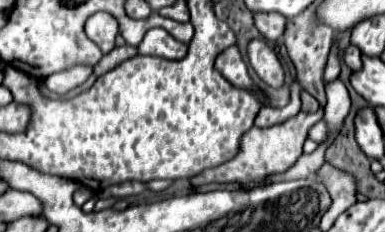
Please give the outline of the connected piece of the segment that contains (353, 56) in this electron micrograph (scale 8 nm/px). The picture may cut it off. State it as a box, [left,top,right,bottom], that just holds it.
[341,45,361,71]

